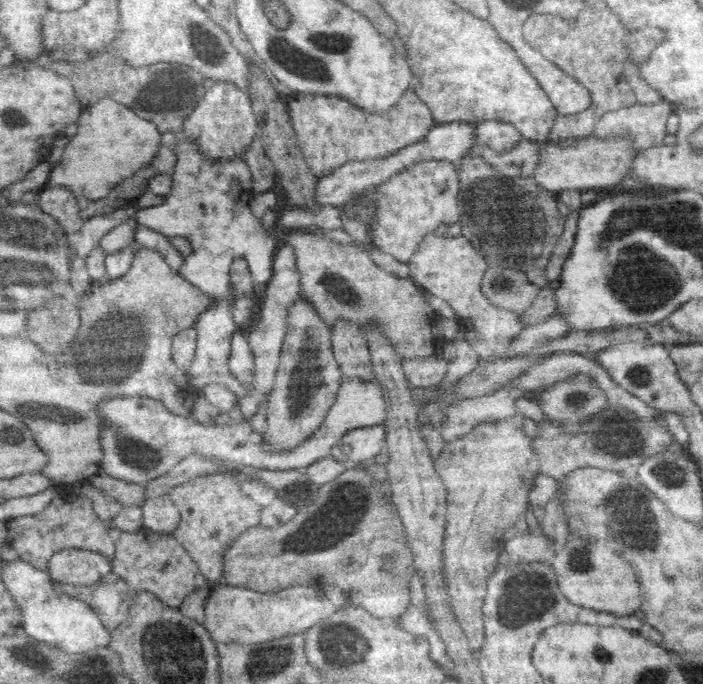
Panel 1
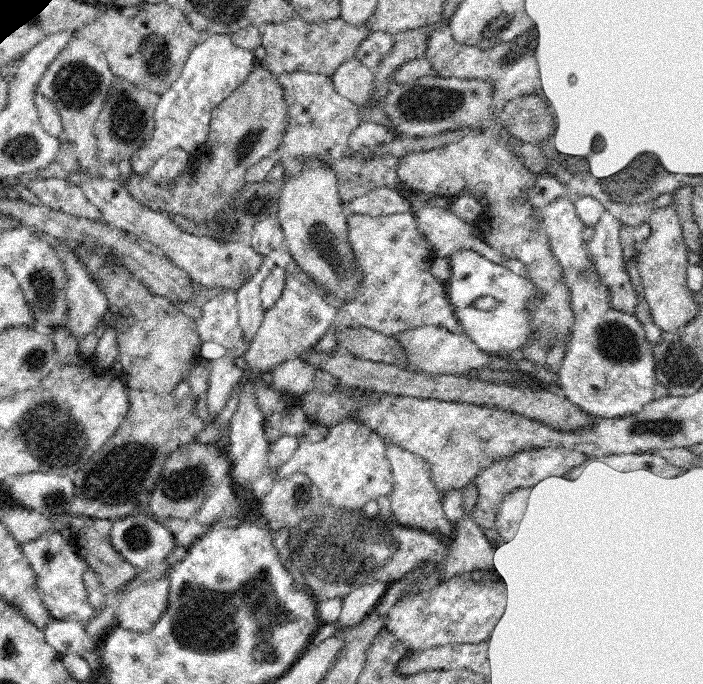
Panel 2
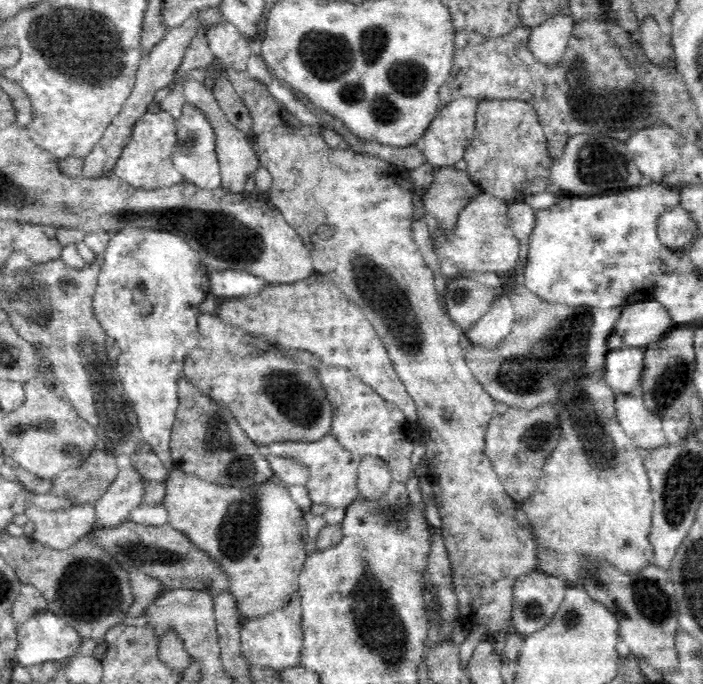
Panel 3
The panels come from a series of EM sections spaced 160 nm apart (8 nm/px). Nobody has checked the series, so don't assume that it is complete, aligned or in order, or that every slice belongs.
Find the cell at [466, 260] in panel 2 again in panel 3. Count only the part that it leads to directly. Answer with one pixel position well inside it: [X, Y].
[226, 284]

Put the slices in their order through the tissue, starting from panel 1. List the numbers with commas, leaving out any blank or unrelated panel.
1, 2, 3

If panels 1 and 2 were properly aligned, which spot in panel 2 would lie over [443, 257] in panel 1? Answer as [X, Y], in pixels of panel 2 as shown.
[355, 470]

